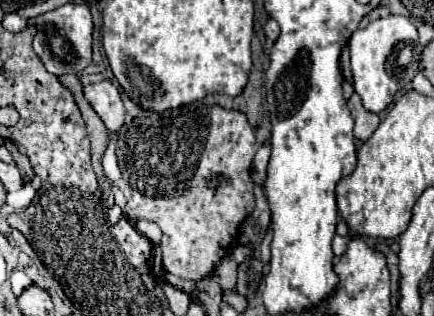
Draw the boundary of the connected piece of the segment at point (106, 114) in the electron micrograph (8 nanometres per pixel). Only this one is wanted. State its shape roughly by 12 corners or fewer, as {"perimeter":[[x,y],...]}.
{"perimeter":[[112,81],[84,87],[108,131],[124,125],[124,103]]}

